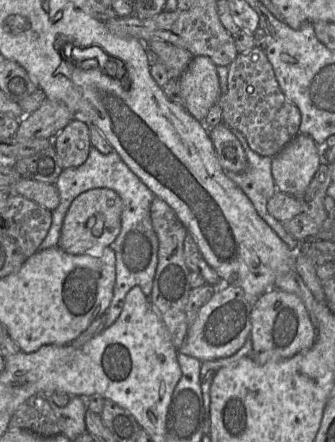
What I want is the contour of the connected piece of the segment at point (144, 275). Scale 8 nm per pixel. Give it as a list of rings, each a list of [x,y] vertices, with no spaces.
[[[94,146],[90,148],[89,156],[82,165],[63,169],[55,185],[59,192],[60,203],[52,211],[52,224],[39,250],[58,246],[67,211],[73,200],[83,192],[94,188],[109,188],[117,192],[123,201],[121,231],[110,245],[116,256],[114,293],[111,304],[105,312],[105,328],[110,327],[119,318],[124,307],[125,298],[134,286],[139,286],[150,300],[158,265],[159,248],[158,237],[153,228],[150,215],[150,206],[155,195],[115,150],[109,154],[103,154]]]

